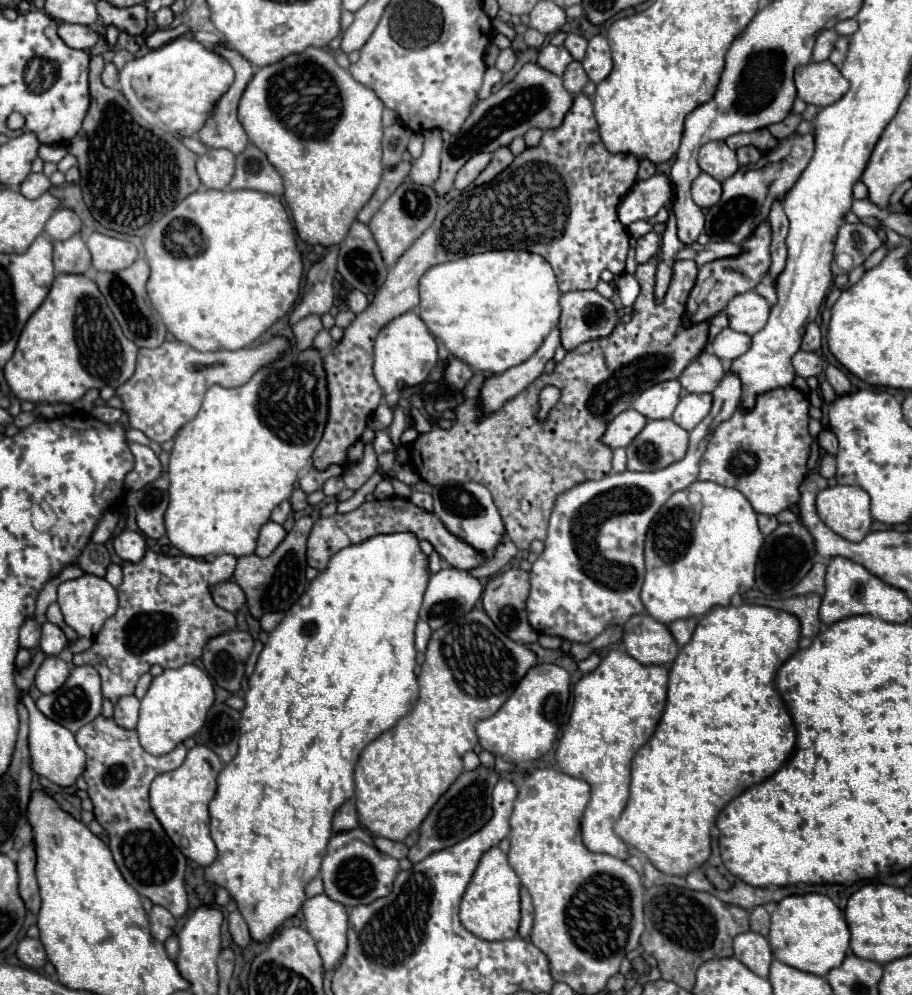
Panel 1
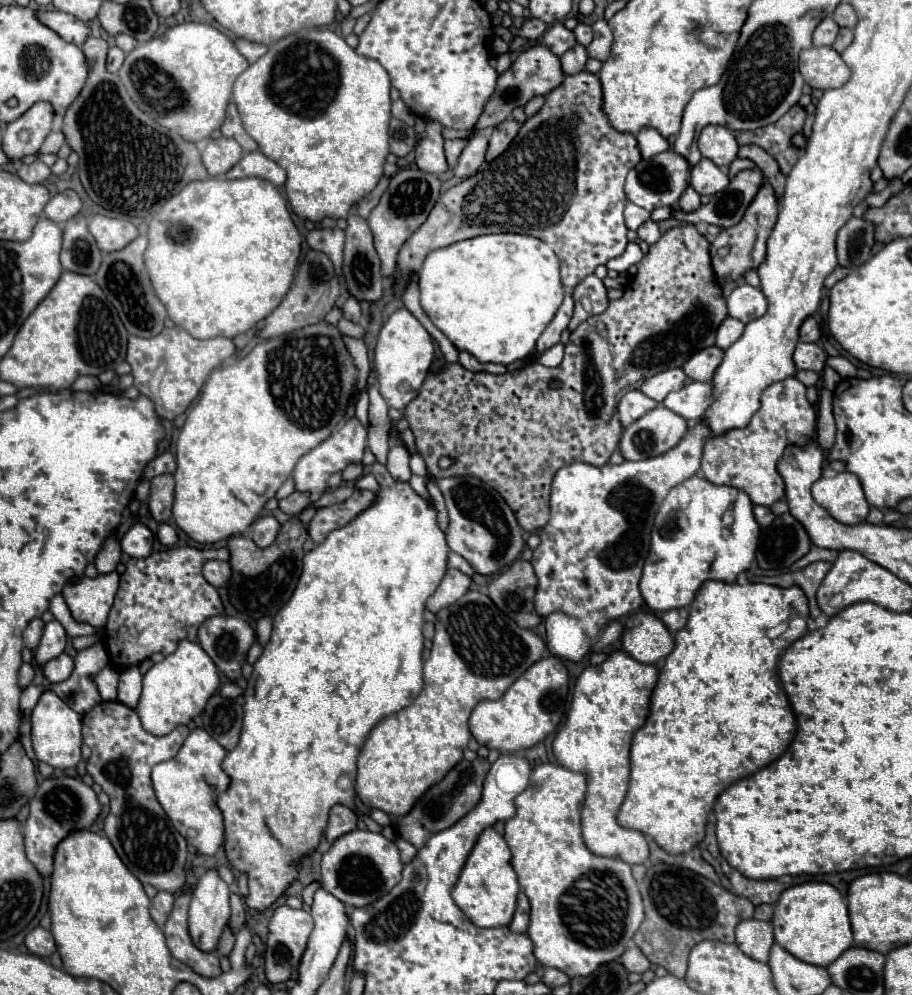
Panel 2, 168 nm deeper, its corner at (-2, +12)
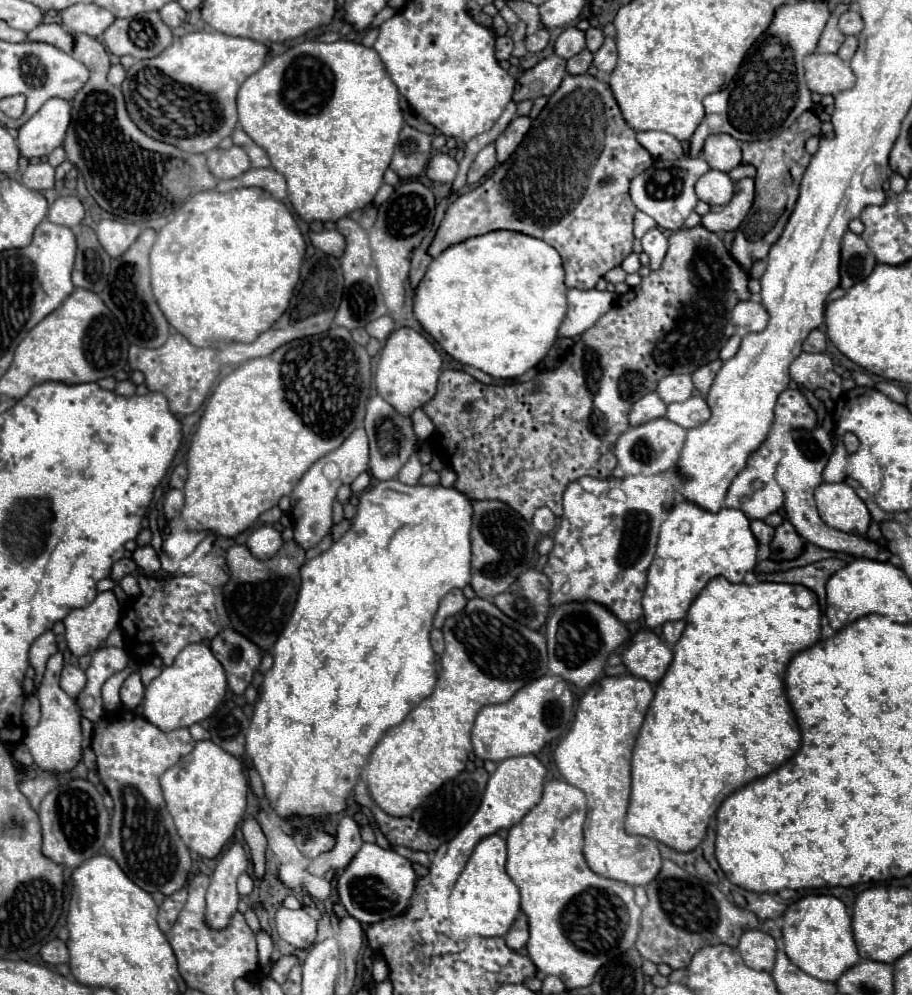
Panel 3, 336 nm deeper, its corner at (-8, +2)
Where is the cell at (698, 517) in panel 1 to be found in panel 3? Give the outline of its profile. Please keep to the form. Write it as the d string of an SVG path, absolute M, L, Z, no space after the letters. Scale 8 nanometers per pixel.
M689 500L675 502L673 508L669 510L667 520L661 526L657 554L655 554L655 560L647 574L647 588L643 594L643 610L645 610L647 626L657 628L665 622L685 618L689 606L699 596L699 592L707 586L709 580L713 580L717 576L725 576L729 582L741 584L743 576L747 572L751 572L757 564L757 550L759 550L759 542L749 528L749 518L741 510L721 508L719 512L709 512Z

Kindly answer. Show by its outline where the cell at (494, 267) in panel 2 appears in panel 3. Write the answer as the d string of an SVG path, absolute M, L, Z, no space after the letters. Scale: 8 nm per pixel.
M497 230L455 244L433 258L415 292L413 314L457 362L483 370L493 378L515 378L540 364L557 339L557 330L567 314L563 278L561 258L553 246L525 234Z

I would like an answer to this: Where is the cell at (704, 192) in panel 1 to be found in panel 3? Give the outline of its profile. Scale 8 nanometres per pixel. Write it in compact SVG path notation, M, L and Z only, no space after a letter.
M709 170L695 184L697 198L707 204L727 204L733 198L733 180L719 170Z

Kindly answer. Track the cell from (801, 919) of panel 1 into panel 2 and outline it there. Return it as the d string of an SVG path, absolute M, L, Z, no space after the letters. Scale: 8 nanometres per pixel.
M805 882L787 888L773 904L775 916L771 920L775 930L775 942L795 958L827 968L847 948L853 946L853 934L849 926L847 906L837 888L825 882Z

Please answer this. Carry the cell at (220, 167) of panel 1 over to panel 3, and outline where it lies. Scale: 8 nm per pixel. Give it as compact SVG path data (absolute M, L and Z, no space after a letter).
M231 146L229 150L221 150L221 148L211 150L207 154L207 166L209 166L211 174L219 180L237 178L245 170L251 168L249 158L241 146Z

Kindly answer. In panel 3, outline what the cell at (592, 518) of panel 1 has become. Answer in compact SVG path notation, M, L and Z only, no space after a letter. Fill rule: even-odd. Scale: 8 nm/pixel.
M661 472L655 476L625 476L625 478L591 478L583 476L573 482L563 492L563 516L559 520L559 528L553 532L555 546L547 556L547 564L543 574L551 580L549 600L553 606L561 606L565 602L597 602L611 610L623 624L635 622L643 614L641 596L645 592L645 580L649 564L653 562L659 526L667 518L665 498L673 494L669 472ZM619 488L619 498L613 498L611 492Z

